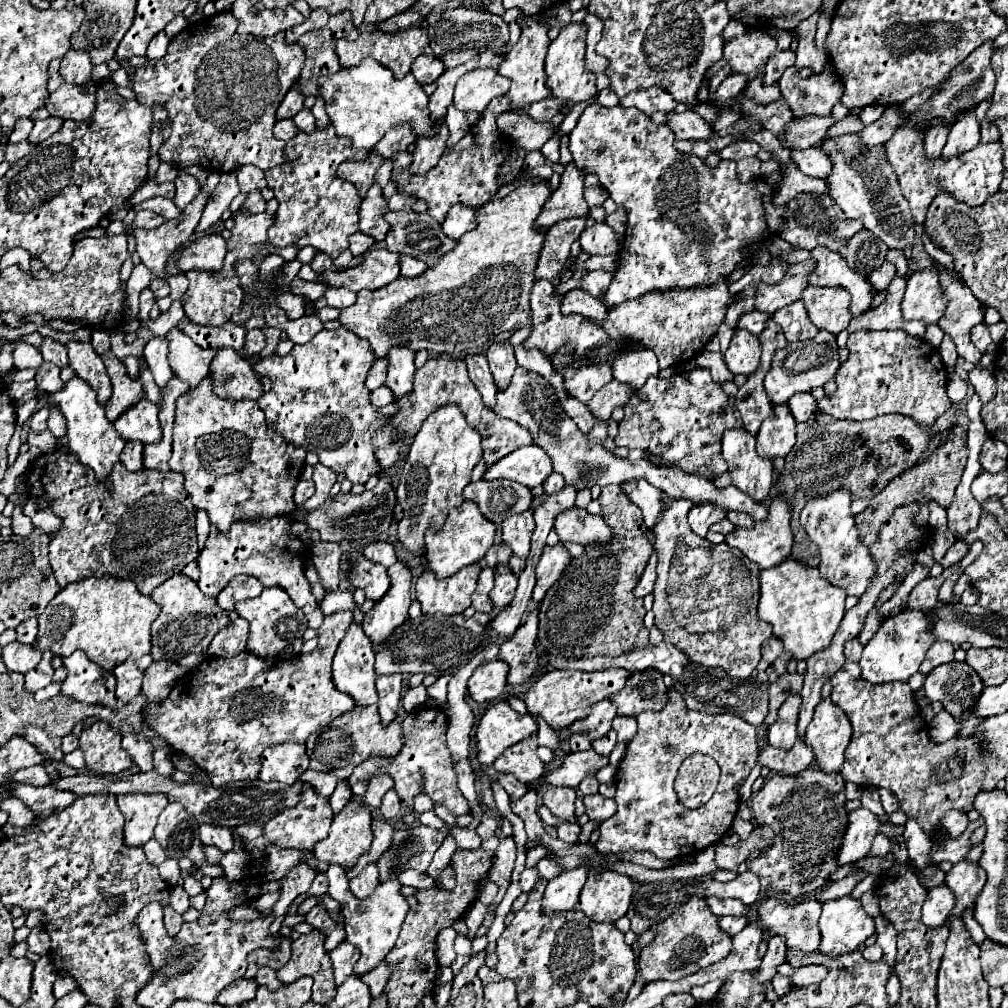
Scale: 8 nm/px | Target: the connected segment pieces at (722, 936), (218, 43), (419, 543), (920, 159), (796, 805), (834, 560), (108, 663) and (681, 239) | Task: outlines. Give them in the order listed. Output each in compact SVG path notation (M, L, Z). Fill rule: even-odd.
M694 894L678 912L658 924L656 938L640 950L638 972L646 982L678 980L722 960L730 948L732 938L718 928L718 918L710 912L706 900Z
M218 12L210 18L204 18L204 20L198 20L194 24L188 24L178 36L174 36L170 40L170 46L168 46L168 52L166 56L162 56L160 60L150 60L150 64L142 66L142 68L136 68L134 76L132 76L132 88L138 96L138 102L146 104L146 106L152 106L152 104L162 104L166 110L168 110L168 116L172 120L172 134L170 138L160 146L158 150L158 156L160 160L164 162L172 162L174 166L178 168L186 168L186 166L200 166L208 172L234 172L236 168L244 166L244 164L254 164L258 166L260 170L270 170L270 168L276 168L278 164L282 164L284 160L284 154L282 154L282 148L284 148L284 142L274 138L272 136L272 126L274 126L274 112L278 110L282 98L286 96L288 88L294 84L294 80L298 80L300 76L300 70L302 70L302 64L304 64L304 48L300 44L286 44L286 38L284 38L284 32L278 32L270 38L260 38L260 36L242 36L236 32L236 26L238 26L238 20L232 16L232 12Z
M442 406L432 412L416 434L402 466L396 488L402 520L398 522L398 542L416 556L424 556L426 530L442 528L450 508L462 504L462 490L470 484L472 468L482 460L480 434L466 424L458 406Z
M900 128L894 132L894 136L884 144L888 162L898 178L898 184L902 188L902 196L910 202L914 222L922 224L932 200L940 193L940 190L950 192L956 200L968 204L968 206L980 206L986 202L990 194L994 194L1000 188L1000 182L1004 178L1004 166L1002 166L1002 148L1000 142L990 144L978 144L970 152L964 152L954 158L938 158L938 160L926 160L924 156L924 132Z
M808 768L798 776L776 774L760 792L752 794L750 808L758 828L774 830L772 844L748 860L748 870L758 874L762 892L802 898L826 888L830 874L840 866L838 852L848 828L846 792L840 772L824 774L818 768Z
M846 490L834 492L830 496L812 498L800 512L800 524L818 546L820 564L818 570L832 586L846 590L846 594L862 596L870 576L874 574L874 560L868 554L868 548L860 544L858 530L854 526L854 516L850 512L850 494Z
M112 576L102 578L88 578L74 584L68 584L60 590L46 610L38 616L38 650L52 650L60 658L68 658L74 650L86 652L86 656L96 662L106 672L112 672L114 666L122 664L126 658L138 660L140 656L150 652L150 624L160 616L158 604L152 602L150 596L138 594L130 580L116 580Z
M596 102L588 104L576 128L570 132L570 152L574 156L574 164L596 174L610 198L628 214L620 266L604 298L608 308L646 292L686 290L714 284L718 278L728 278L748 256L752 244L758 244L772 234L780 234L782 226L786 226L786 204L774 204L774 196L784 182L782 170L780 182L754 178L744 184L736 176L734 160L720 160L718 166L710 168L698 156L678 152L674 148L674 140L676 136L670 128L666 128L666 124L652 124L650 118L636 108L604 108Z

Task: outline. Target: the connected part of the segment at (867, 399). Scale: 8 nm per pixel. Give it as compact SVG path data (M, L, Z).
M858 330L848 336L846 346L850 354L842 368L838 368L836 392L818 400L820 412L838 420L868 420L878 414L908 414L910 418L918 418L924 424L934 424L946 410L952 408L952 400L946 394L948 372L942 364L942 358L938 356L938 350L926 340L910 336L904 330Z

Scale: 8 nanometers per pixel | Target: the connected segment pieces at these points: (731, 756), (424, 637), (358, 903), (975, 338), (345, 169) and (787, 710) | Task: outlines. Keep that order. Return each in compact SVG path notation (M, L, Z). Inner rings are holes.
M670 688L668 690L668 704L660 710L660 712L644 712L642 716L638 716L638 732L636 736L630 740L628 748L626 748L626 756L618 766L616 772L616 804L618 810L612 818L604 820L600 824L600 838L596 842L598 852L630 852L630 850L646 850L652 852L658 858L664 860L674 860L674 858L684 858L684 856L692 856L708 846L714 846L722 840L722 836L730 830L734 814L738 810L738 782L744 780L750 770L756 766L756 758L760 754L758 748L758 734L756 734L756 726L748 724L744 718L736 716L736 714L708 714L708 712L696 712L696 710L688 710L688 706L684 704L682 696ZM694 752L702 752L712 756L720 770L720 782L718 788L714 792L714 796L710 798L710 802L706 802L700 808L686 808L676 792L674 792L674 778L676 772L680 768L680 764L684 762L686 756L694 754Z
M462 614L454 616L422 616L418 620L408 620L390 636L390 640L380 648L374 646L376 652L376 674L432 674L444 676L454 674L462 664L466 664L472 656L476 656L482 646L494 638L494 634L486 634L484 626L474 618L466 618Z
M330 865L325 872L328 882L328 894L332 896L342 906L342 916L344 916L344 930L346 930L346 940L354 946L358 946L360 950L360 960L354 968L354 974L364 974L368 970L372 970L376 964L380 964L386 954L392 950L402 922L410 910L406 896L400 892L402 884L398 880L386 880L380 882L378 888L372 892L370 898L358 900L356 896L350 894L349 879L347 878L344 869L338 865Z
M982 322L982 324L978 324L978 326L974 326L972 328L972 342L976 344L976 348L980 350L980 352L986 352L988 350L988 346L992 344L992 336L990 336L990 330L988 330L988 326Z
M370 154L370 158L366 162L342 162L338 166L338 176L342 180L352 182L356 186L358 194L364 198L368 188L374 182L374 174L382 166L382 162L384 162L384 158L380 158L376 154Z
M790 694L782 708L778 710L778 718L774 724L768 726L768 742L774 748L792 748L798 740L796 722L798 722L798 710L802 706L800 694Z

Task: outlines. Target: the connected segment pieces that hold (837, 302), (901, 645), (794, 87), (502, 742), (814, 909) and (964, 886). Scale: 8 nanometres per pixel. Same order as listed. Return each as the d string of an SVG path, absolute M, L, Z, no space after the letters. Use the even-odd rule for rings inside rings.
M808 286L802 302L810 320L820 328L832 334L840 334L852 314L848 310L850 294L844 288L828 288L828 286Z
M904 610L894 618L884 620L884 624L878 628L878 632L872 636L872 640L864 646L862 658L860 658L860 668L862 668L862 678L872 682L872 684L884 684L884 682L906 682L912 674L918 672L926 650L934 642L934 638L928 634L930 620L922 612L910 612Z
M796 66L786 68L778 86L796 118L830 116L834 104L844 94L842 80L836 74L820 72L810 78L800 78Z
M508 702L492 704L476 730L478 738L478 760L482 766L490 766L498 754L502 754L512 744L534 736L538 730L536 720L530 714L518 714Z
M766 896L758 906L758 920L766 932L772 936L786 938L786 950L796 952L814 952L818 948L818 900L804 900L796 906L788 906L776 896Z
M966 860L954 864L954 868L946 874L946 886L956 896L956 906L952 916L962 918L966 910L974 910L974 902L986 882L986 872L978 864L970 864Z

